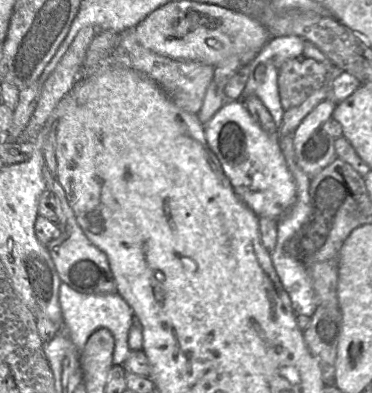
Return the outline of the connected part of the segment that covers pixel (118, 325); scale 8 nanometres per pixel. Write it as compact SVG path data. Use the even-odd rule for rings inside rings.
M61 281L59 302L62 310L64 330L79 352L83 349L89 336L97 328L105 327L110 331L114 339L113 364L124 364L130 351L128 334L133 312L131 307L118 293L85 294Z

